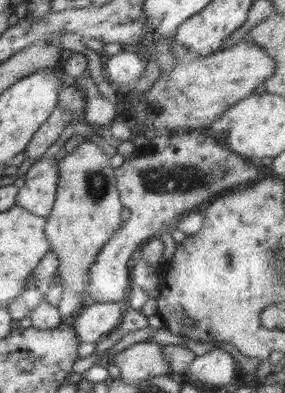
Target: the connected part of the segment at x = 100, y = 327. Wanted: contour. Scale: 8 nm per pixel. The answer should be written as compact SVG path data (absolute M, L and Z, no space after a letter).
M125 301L88 303L82 306L70 323L76 337L85 343L100 341L107 332L121 324Z

